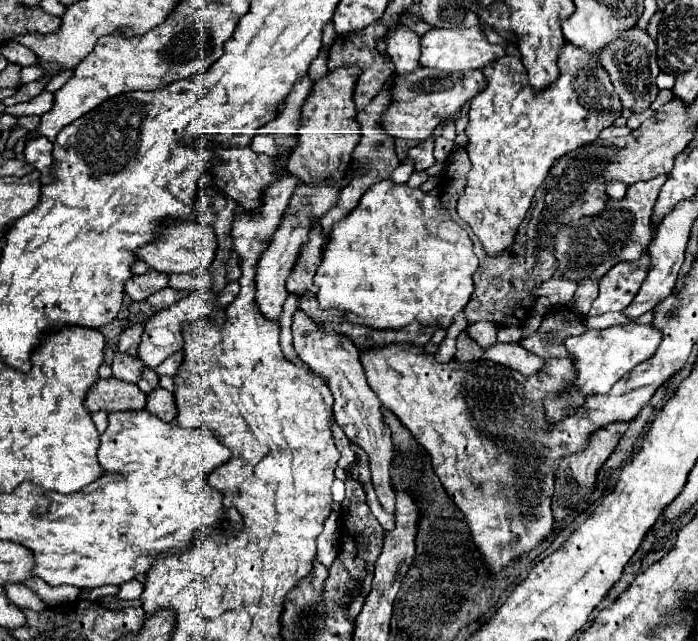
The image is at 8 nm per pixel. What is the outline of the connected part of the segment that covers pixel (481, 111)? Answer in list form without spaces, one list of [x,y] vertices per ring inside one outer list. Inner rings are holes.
[[[565,44],[565,48],[561,50],[561,60],[559,60],[561,76],[557,84],[549,86],[541,94],[535,94],[533,88],[529,88],[527,74],[517,46],[505,46],[505,48],[507,52],[503,57],[489,63],[483,69],[488,81],[487,88],[471,100],[469,124],[465,128],[465,134],[469,138],[467,154],[473,166],[467,174],[465,192],[457,204],[457,214],[473,228],[475,236],[481,240],[489,256],[499,256],[513,246],[517,228],[525,220],[525,214],[531,206],[531,200],[537,188],[545,182],[555,162],[565,154],[569,154],[571,150],[577,150],[597,140],[599,132],[611,126],[615,118],[619,118],[621,114],[621,102],[617,100],[609,74],[603,70],[601,64],[593,64],[589,56],[585,56],[583,52],[577,52],[573,44]]]

